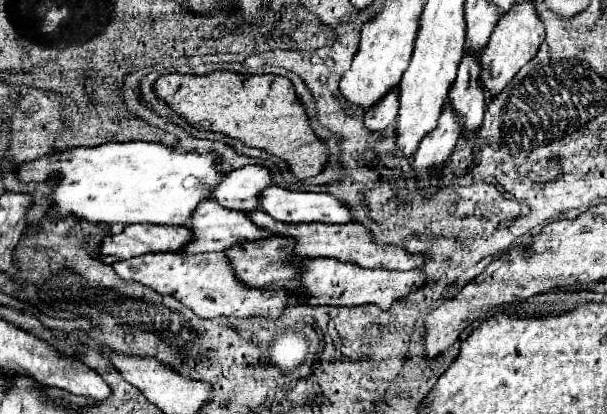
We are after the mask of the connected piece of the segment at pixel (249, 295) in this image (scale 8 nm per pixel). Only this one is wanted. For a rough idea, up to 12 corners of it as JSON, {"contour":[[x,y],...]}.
{"contour":[[149,253],[113,265],[203,319],[279,319],[287,289],[237,281],[223,253]]}

